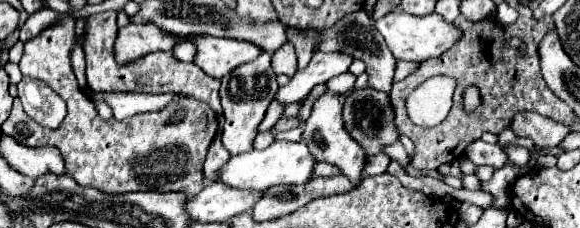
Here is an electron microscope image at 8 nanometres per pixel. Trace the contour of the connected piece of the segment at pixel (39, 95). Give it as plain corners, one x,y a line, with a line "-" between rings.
23,77
17,85
23,111
43,127
57,129
67,115
65,101
43,81

